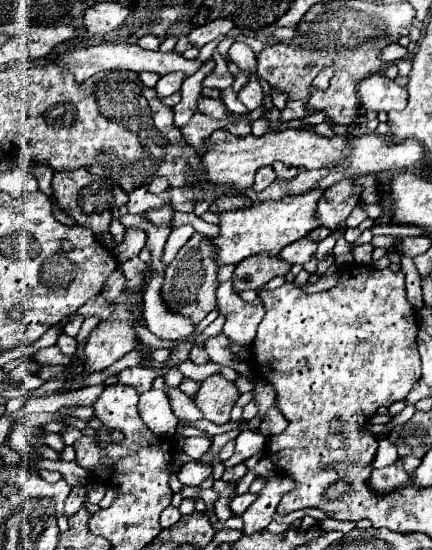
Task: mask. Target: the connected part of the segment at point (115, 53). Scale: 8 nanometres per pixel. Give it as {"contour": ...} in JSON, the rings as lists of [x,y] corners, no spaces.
{"contour":[[[101,43],[101,45],[93,45],[93,47],[79,47],[79,49],[73,49],[73,51],[67,51],[65,55],[61,55],[59,63],[73,71],[75,81],[85,81],[99,71],[115,71],[115,69],[135,71],[135,73],[153,71],[159,75],[167,75],[171,71],[181,71],[185,77],[189,77],[201,67],[199,59],[185,59],[183,55],[179,55],[175,51],[171,51],[171,53],[147,51],[147,49],[141,49],[139,45],[125,45],[125,43]]]}

